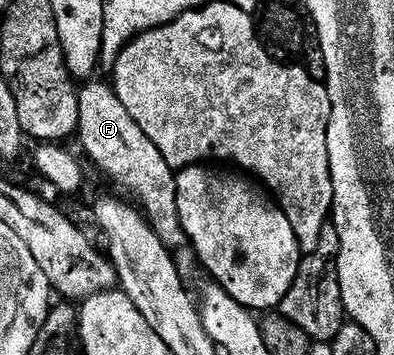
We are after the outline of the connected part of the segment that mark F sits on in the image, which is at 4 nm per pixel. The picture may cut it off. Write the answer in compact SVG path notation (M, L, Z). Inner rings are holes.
M87 81L78 93L79 100L79 124L76 131L80 144L87 156L100 168L103 172L122 189L130 192L137 200L137 205L145 214L145 217L157 234L158 238L171 251L174 251L175 261L178 269L186 272L191 264L194 264L194 254L187 245L187 236L184 228L181 226L180 215L177 212L176 198L176 174L175 171L163 158L161 151L158 150L154 142L142 133L141 127L131 118L126 111L126 106L118 101L115 89L109 83Z

